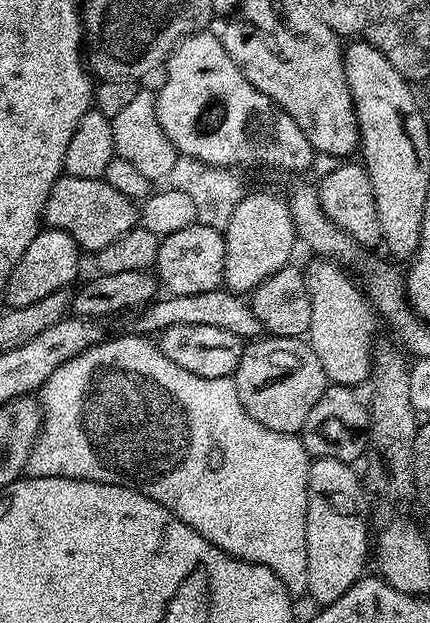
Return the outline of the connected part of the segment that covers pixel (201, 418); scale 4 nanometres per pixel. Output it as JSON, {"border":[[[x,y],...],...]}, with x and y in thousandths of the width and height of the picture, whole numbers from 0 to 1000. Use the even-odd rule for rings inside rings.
{"border":[[[279,536],[270,546],[256,543],[200,559],[188,568],[160,575],[107,610],[86,631],[86,640],[100,657],[100,685],[81,706],[77,722],[63,737],[58,753],[63,764],[86,767],[170,767],[172,770],[214,770],[237,777],[279,777],[293,783],[316,783],[328,793],[374,806],[384,819],[393,819],[421,838],[430,838],[467,864],[495,870],[514,883],[553,899],[577,899],[581,905],[626,909],[653,934],[679,953],[705,953],[714,947],[714,897],[709,896],[709,825],[714,823],[714,748],[719,734],[705,719],[705,708],[693,698],[674,700],[626,690],[607,684],[560,652],[560,639],[551,639],[551,620],[535,604],[514,607],[467,607],[458,600],[440,600],[440,594],[421,594],[412,581],[384,575],[384,568],[365,557],[358,544],[340,539],[300,539]]]}

